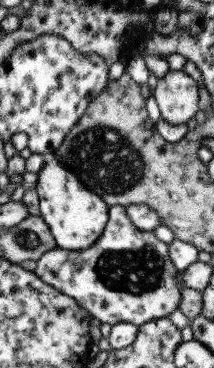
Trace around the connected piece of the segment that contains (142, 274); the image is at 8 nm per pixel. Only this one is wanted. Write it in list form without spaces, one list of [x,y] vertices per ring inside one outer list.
[[[121,205],[109,206],[109,220],[93,246],[85,250],[63,250],[56,247],[48,250],[37,260],[34,273],[63,294],[73,298],[81,308],[105,324],[131,322],[137,326],[143,323],[169,316],[179,308],[181,301],[181,284],[177,281],[177,269],[169,258],[169,243],[161,242],[155,232],[141,232],[127,216],[127,207]]]

